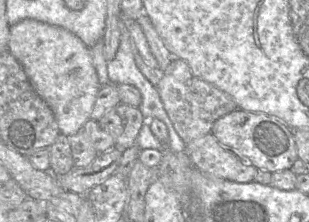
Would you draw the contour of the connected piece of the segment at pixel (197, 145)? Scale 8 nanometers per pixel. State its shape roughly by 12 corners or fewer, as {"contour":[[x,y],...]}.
{"contour":[[211,132],[186,143],[194,167],[249,183],[258,171]]}

